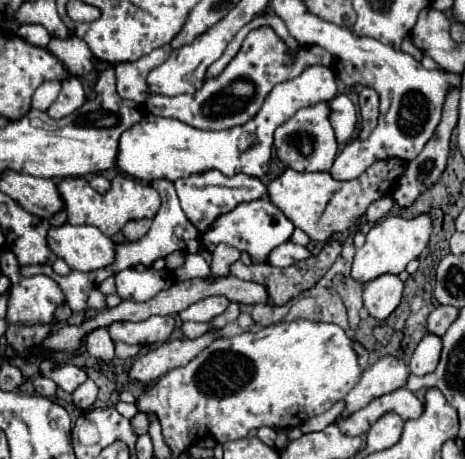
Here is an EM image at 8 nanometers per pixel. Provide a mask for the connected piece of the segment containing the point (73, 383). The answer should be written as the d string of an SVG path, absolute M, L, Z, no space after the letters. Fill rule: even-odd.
M49 356L41 362L41 374L49 376L65 392L75 392L87 380L85 370L81 370L77 366L71 366L71 364L67 364L63 368L55 368L53 362L49 360Z

